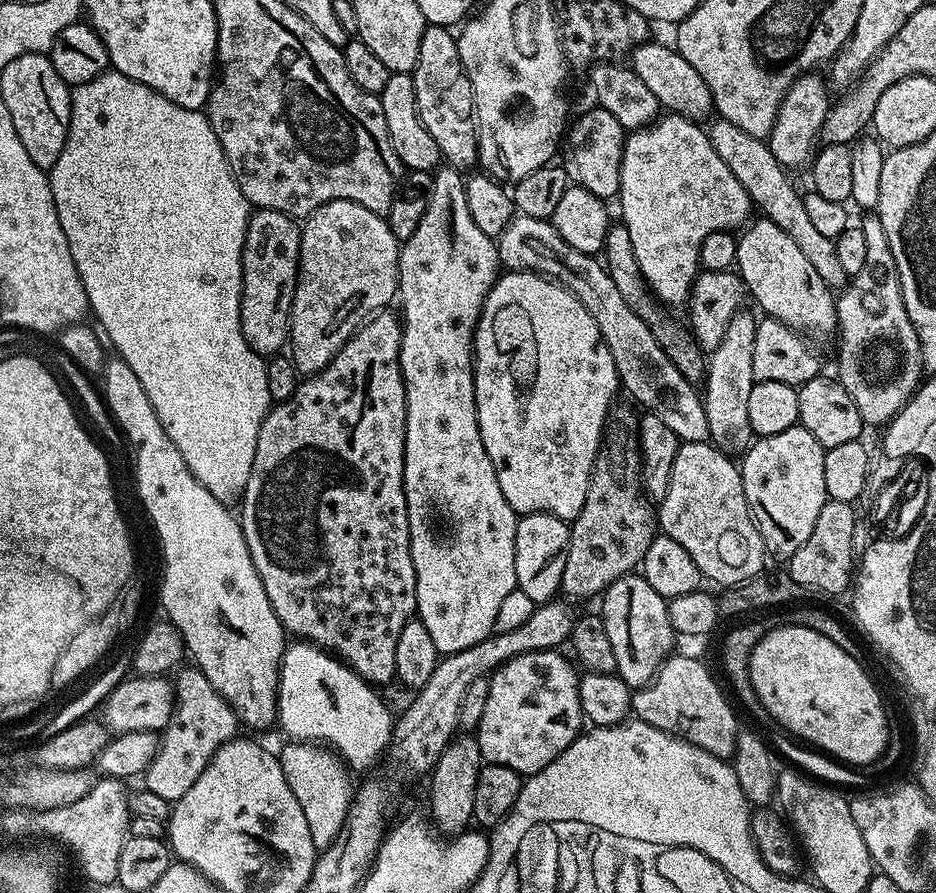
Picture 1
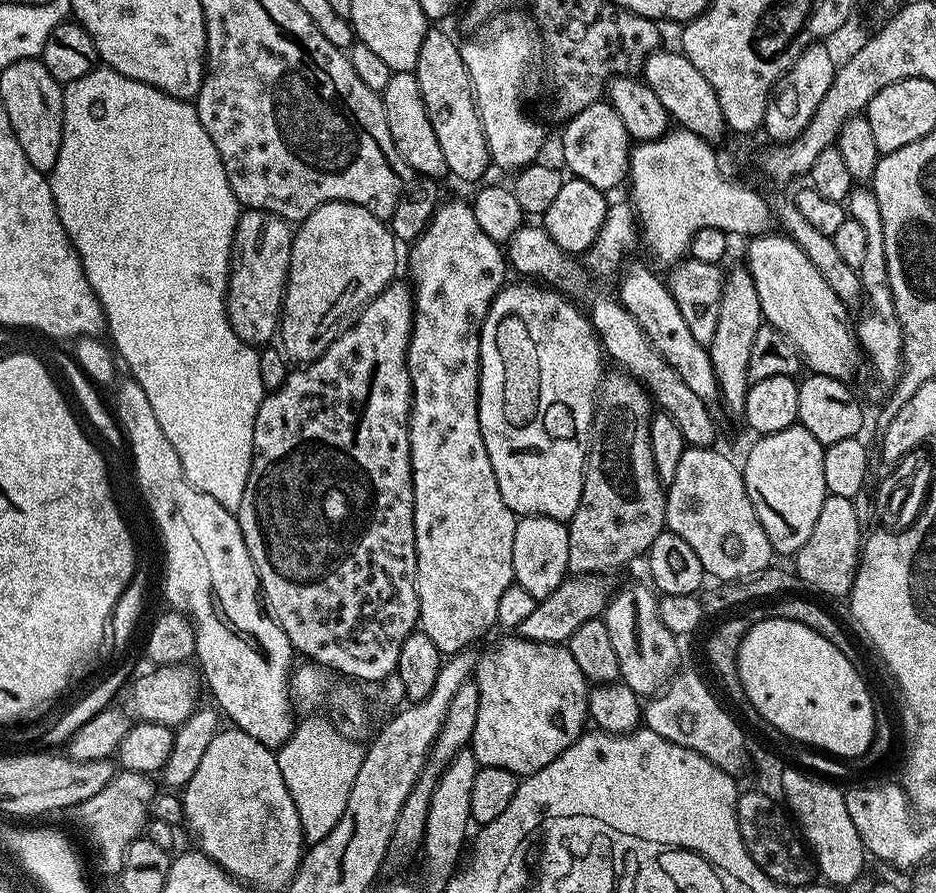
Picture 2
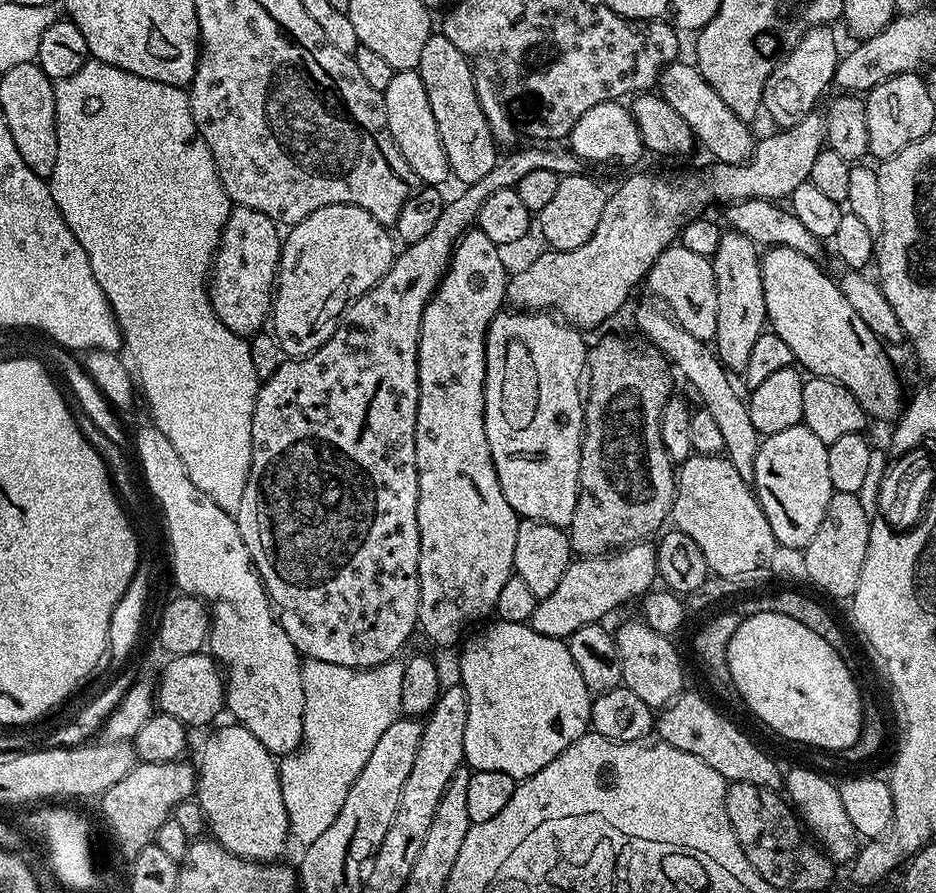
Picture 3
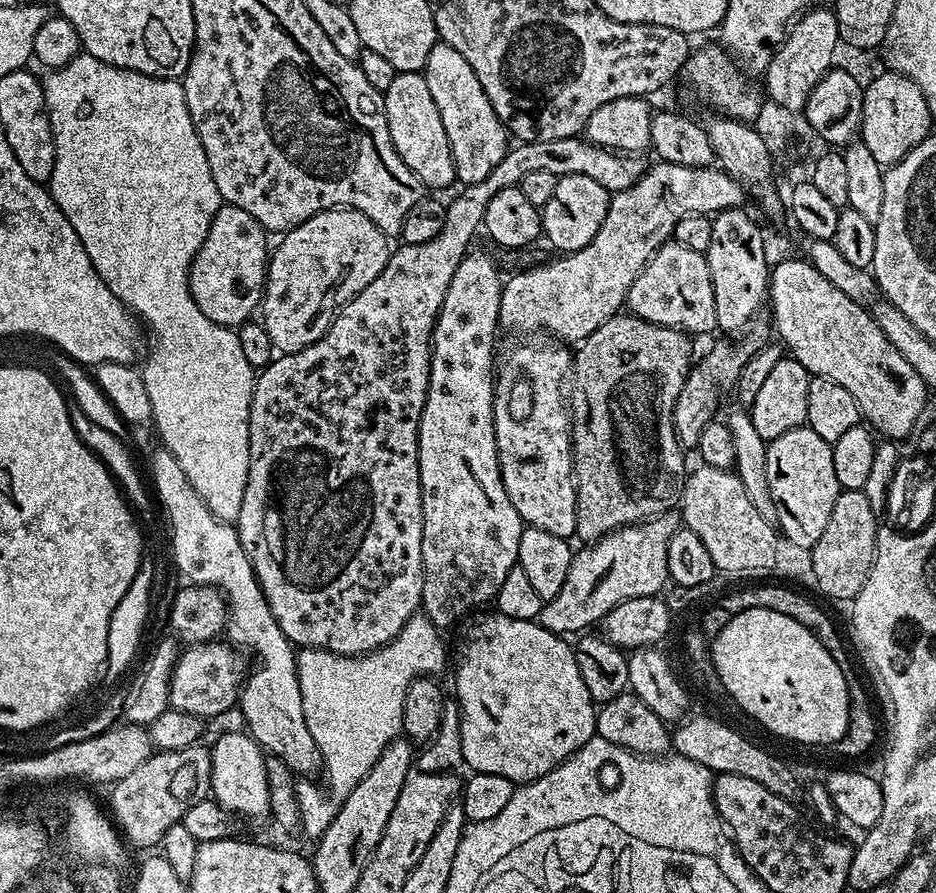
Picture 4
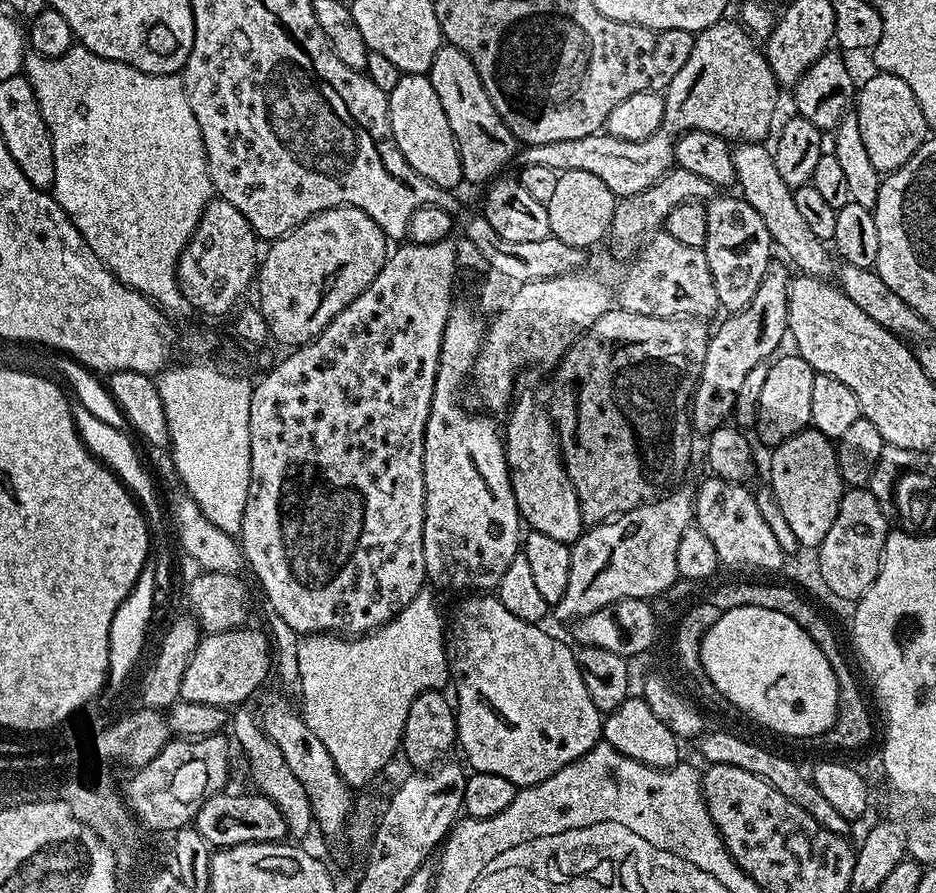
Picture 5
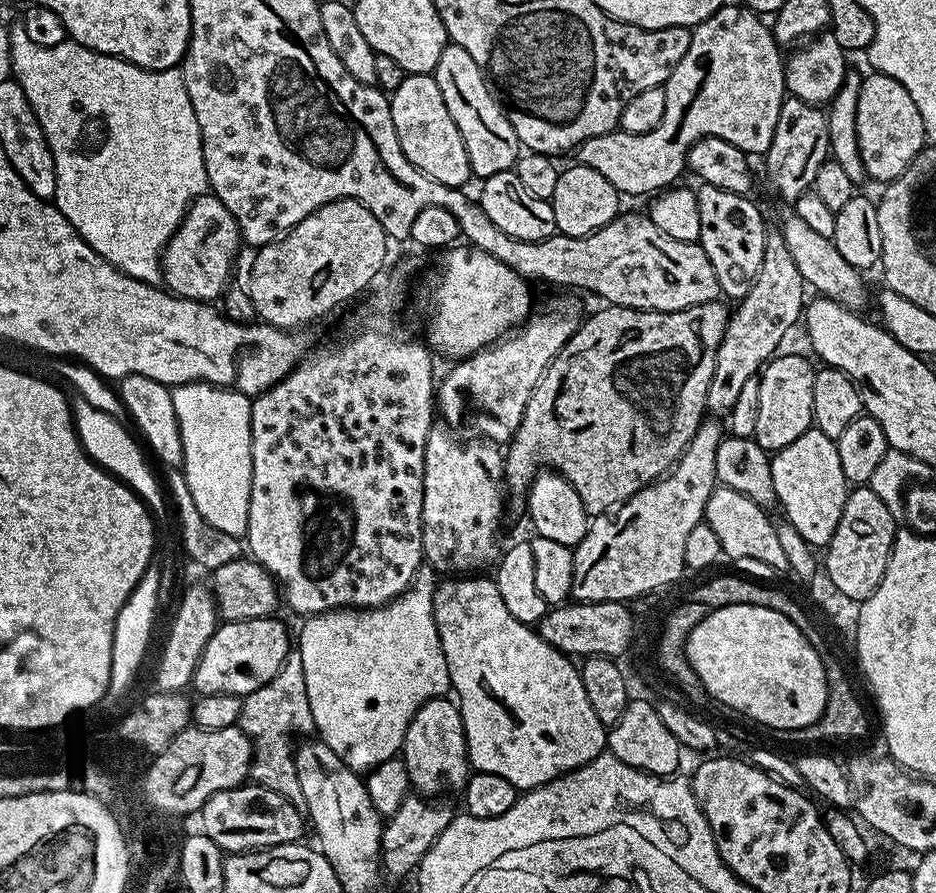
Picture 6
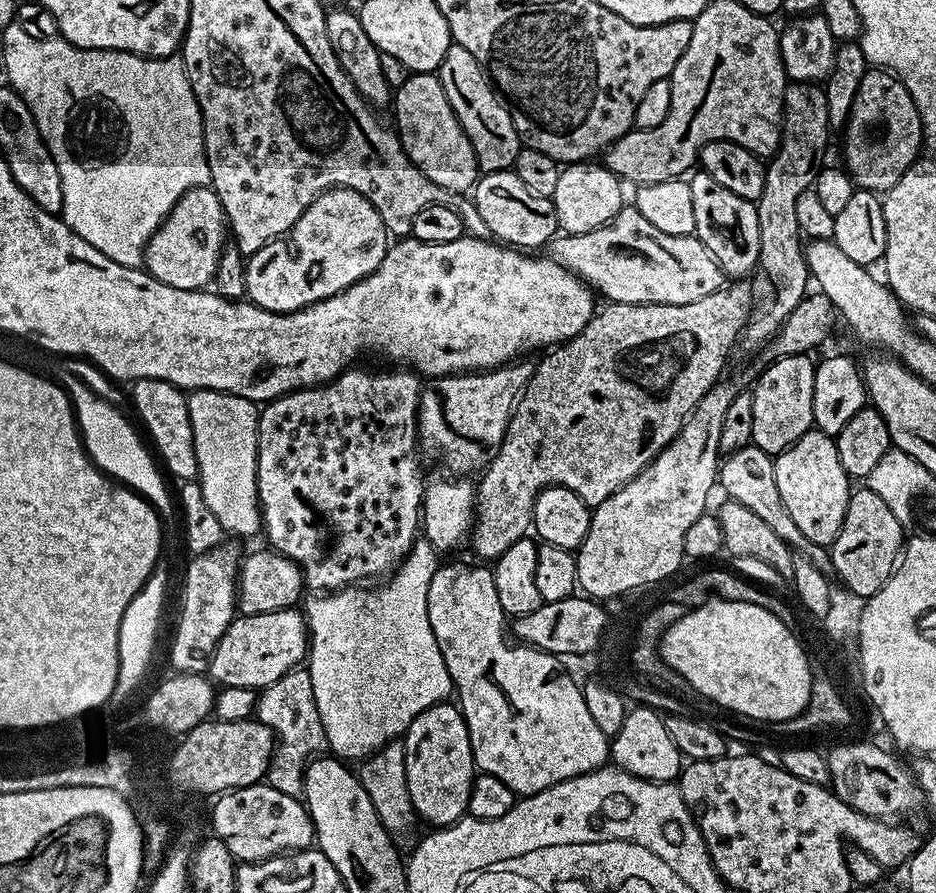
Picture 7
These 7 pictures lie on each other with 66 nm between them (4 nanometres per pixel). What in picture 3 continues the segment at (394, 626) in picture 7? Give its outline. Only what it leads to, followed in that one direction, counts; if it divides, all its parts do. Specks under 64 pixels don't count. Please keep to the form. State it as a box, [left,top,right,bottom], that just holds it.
[279,658,403,846]

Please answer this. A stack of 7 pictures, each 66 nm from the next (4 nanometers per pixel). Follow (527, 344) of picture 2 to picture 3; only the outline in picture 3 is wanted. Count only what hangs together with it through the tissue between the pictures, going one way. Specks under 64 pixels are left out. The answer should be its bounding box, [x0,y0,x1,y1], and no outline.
[484,310,589,529]

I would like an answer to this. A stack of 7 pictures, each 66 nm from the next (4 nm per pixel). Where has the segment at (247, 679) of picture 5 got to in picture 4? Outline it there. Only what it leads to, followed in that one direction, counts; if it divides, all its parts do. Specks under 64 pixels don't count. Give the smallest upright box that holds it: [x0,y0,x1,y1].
[168,639,246,718]

